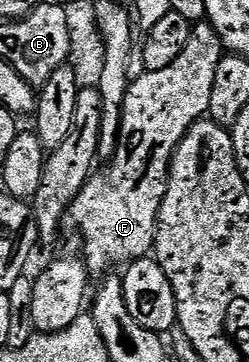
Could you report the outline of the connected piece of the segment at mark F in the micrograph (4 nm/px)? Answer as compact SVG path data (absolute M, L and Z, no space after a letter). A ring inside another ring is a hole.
M207 20L198 22L192 27L183 54L173 64L158 71L142 72L130 81L129 90L125 93L125 104L121 109L121 136L117 152L108 163L109 170L102 174L94 173L71 207L71 220L73 218L74 224L81 229L81 238L85 241L83 257L90 275L101 276L114 268L124 267L138 258L146 257L154 249L159 208L163 204L163 196L167 196L173 154L181 145L185 133L208 115L211 88L215 88L215 72L222 57L221 37L216 28Z

